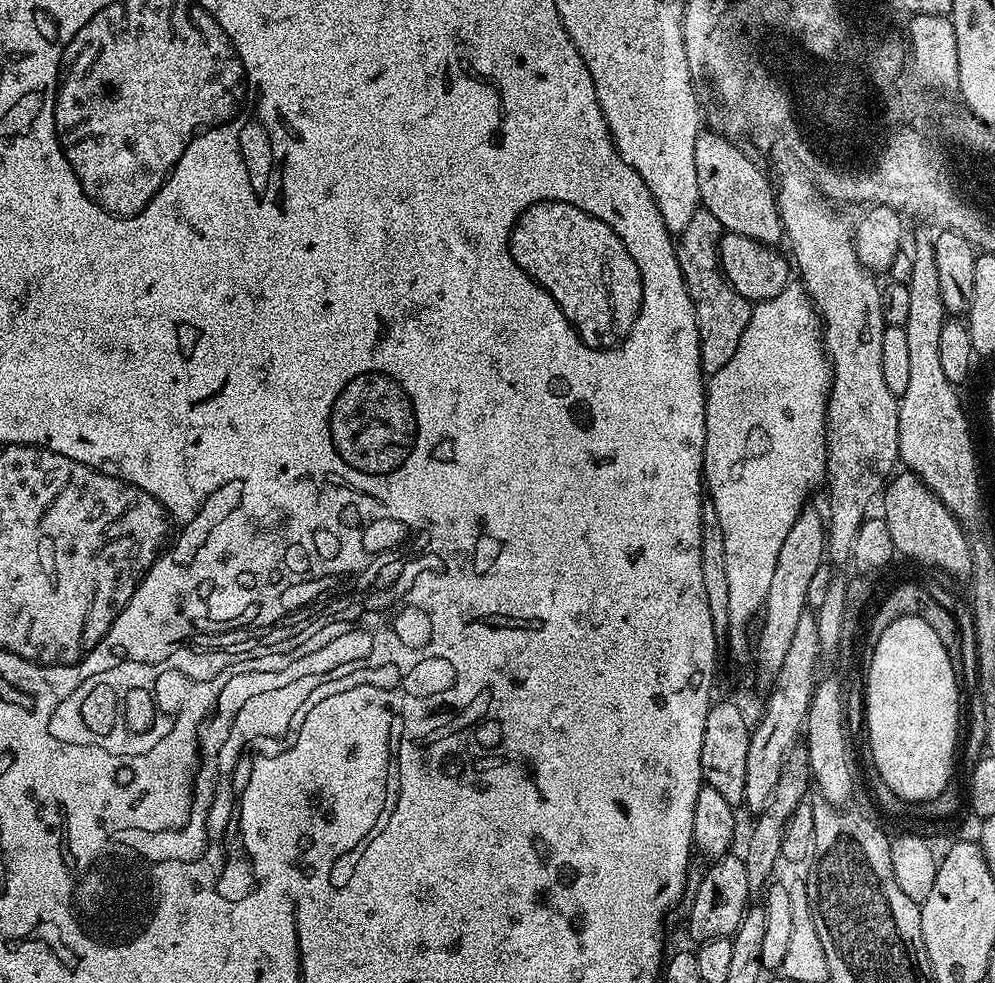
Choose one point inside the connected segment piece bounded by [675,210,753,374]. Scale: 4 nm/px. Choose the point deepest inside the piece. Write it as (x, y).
(721, 313)

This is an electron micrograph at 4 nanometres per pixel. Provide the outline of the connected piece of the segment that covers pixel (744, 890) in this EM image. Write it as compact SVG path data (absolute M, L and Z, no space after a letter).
M729 854L709 863L700 877L698 890L691 893L692 909L688 912L688 936L696 940L697 945L707 940L731 937L738 930L744 912L750 907L750 891L747 884L747 872L743 859L739 855Z

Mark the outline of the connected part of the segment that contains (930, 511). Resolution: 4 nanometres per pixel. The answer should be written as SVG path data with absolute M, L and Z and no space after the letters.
M897 471L883 489L883 500L882 519L886 522L890 538L901 557L909 556L910 559L917 560L928 568L937 568L948 576L967 577L973 571L972 545L969 537L964 537L964 532L960 529L963 528L961 521L924 487L916 473Z

